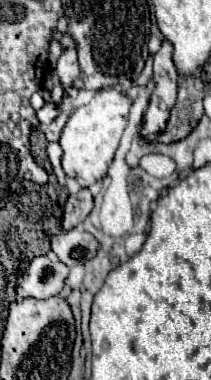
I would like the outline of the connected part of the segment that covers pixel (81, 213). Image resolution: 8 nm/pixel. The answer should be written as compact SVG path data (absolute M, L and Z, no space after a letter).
M87 188L79 190L77 194L69 196L65 208L63 208L63 230L69 230L73 226L77 226L79 222L83 222L83 218L87 218L87 214L93 208L93 196Z

